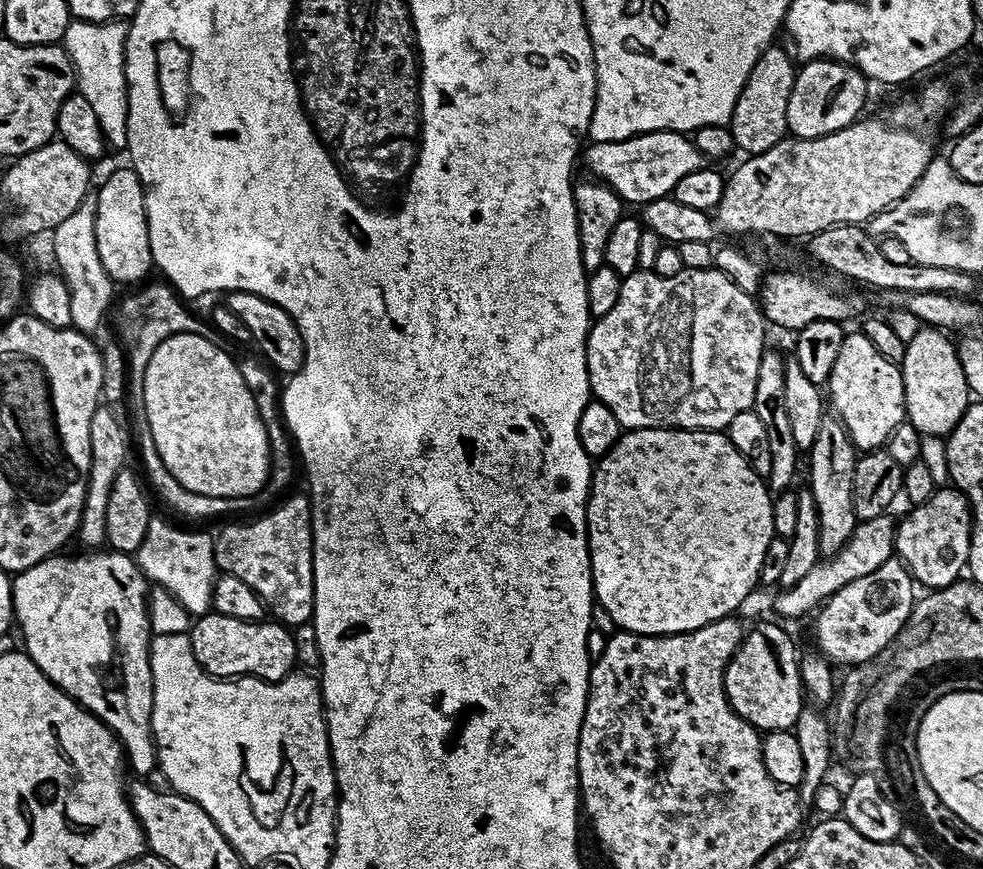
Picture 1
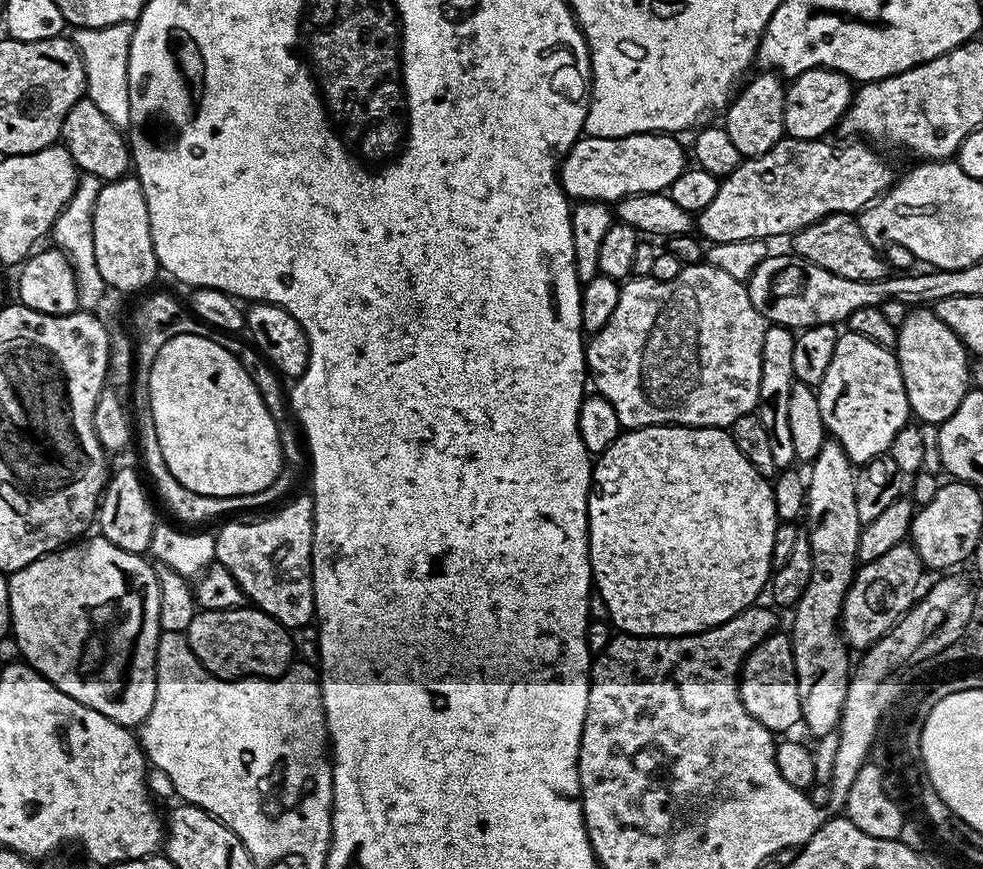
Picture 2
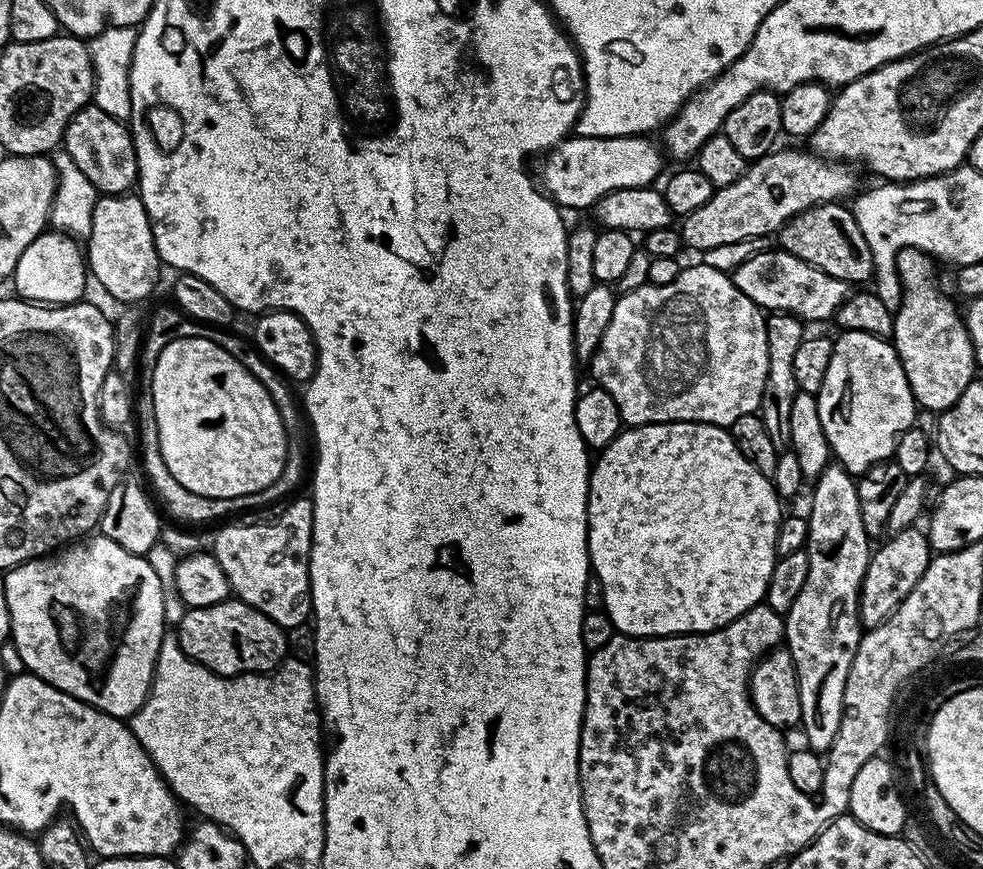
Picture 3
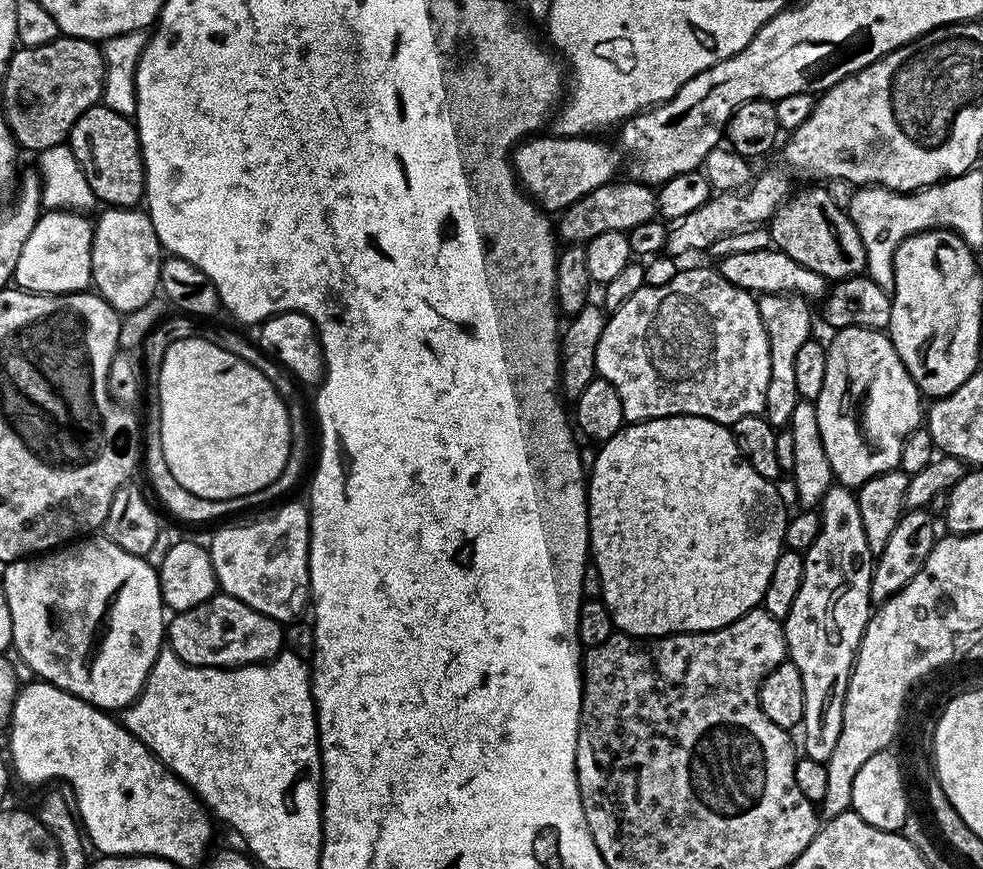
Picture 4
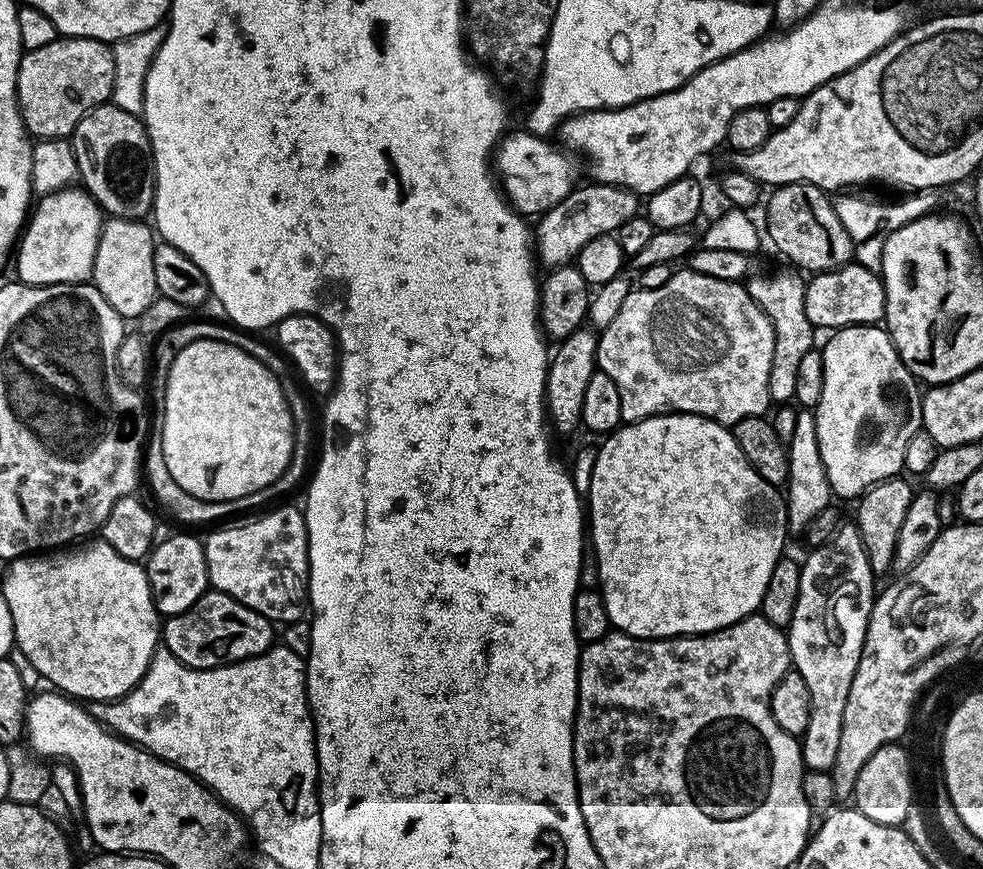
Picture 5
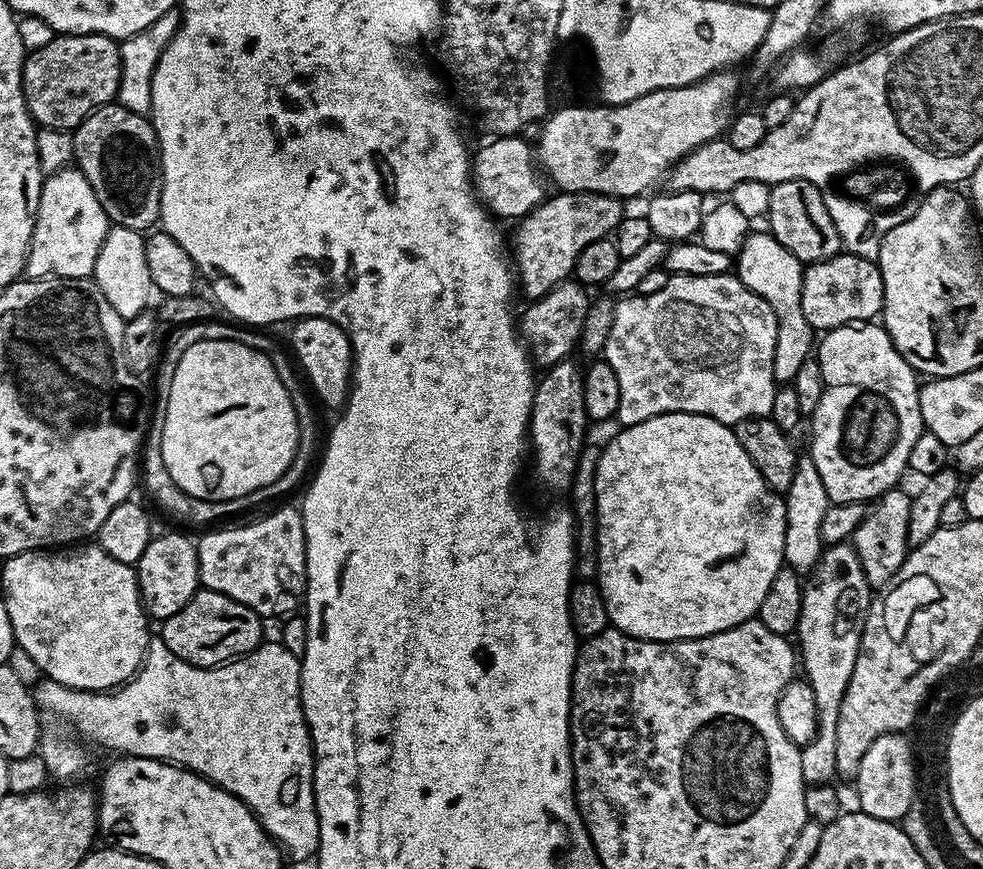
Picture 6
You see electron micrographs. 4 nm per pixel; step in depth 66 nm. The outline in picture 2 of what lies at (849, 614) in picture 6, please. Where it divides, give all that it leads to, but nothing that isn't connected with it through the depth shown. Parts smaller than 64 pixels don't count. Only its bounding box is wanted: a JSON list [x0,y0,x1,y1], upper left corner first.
[792,439,861,737]

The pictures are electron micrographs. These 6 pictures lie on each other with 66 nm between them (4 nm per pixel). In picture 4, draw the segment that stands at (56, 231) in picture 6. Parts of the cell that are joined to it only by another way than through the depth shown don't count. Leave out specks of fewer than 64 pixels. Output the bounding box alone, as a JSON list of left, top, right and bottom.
[15,210,94,295]

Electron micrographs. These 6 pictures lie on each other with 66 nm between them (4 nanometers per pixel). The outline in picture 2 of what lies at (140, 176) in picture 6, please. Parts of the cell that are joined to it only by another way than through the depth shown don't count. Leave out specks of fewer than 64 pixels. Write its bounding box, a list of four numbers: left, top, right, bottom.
[60,98,133,182]

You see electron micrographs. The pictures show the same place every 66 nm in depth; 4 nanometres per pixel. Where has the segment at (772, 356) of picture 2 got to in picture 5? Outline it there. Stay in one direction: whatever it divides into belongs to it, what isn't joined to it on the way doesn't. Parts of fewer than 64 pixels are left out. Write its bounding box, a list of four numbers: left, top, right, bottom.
[746,271,812,402]

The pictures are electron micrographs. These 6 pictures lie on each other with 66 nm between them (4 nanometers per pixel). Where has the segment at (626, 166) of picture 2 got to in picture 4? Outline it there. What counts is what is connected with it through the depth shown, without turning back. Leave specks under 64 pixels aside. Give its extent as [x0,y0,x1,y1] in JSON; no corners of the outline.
[510,134,622,213]

